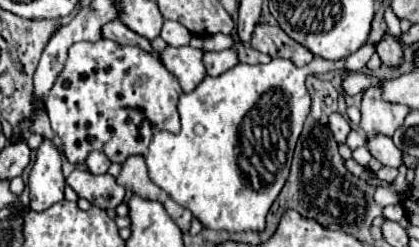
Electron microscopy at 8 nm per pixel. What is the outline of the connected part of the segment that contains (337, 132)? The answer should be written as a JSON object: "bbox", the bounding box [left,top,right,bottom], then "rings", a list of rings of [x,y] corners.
{"bbox":[330,113,352,143],"rings":[[[332,113],[330,115],[330,129],[332,129],[332,135],[338,143],[346,143],[346,137],[348,133],[352,131],[350,123],[340,115],[340,113]]]}

